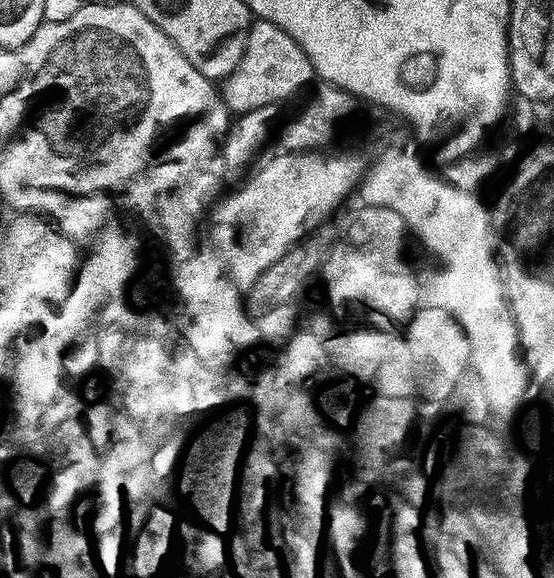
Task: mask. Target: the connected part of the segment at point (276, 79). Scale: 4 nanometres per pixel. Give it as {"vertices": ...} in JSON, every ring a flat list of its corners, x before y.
{"vertices":[[256,19,247,32,239,64,222,81,221,95,232,113,242,114,270,104,279,106,282,100,298,97,312,83,314,76,305,50,297,46,292,36,285,34,281,26,273,26,273,22]]}

